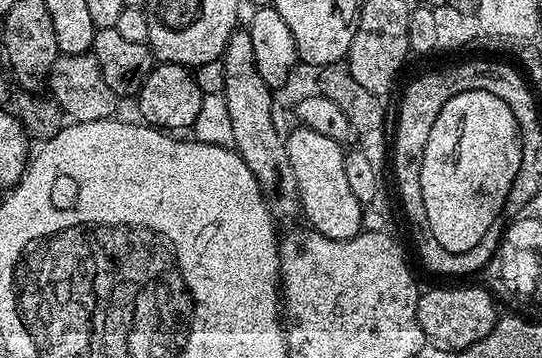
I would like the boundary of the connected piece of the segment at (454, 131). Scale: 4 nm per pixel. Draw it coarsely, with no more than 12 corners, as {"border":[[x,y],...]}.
{"border":[[461,91],[421,163],[448,251],[500,220],[523,145],[509,103]]}

